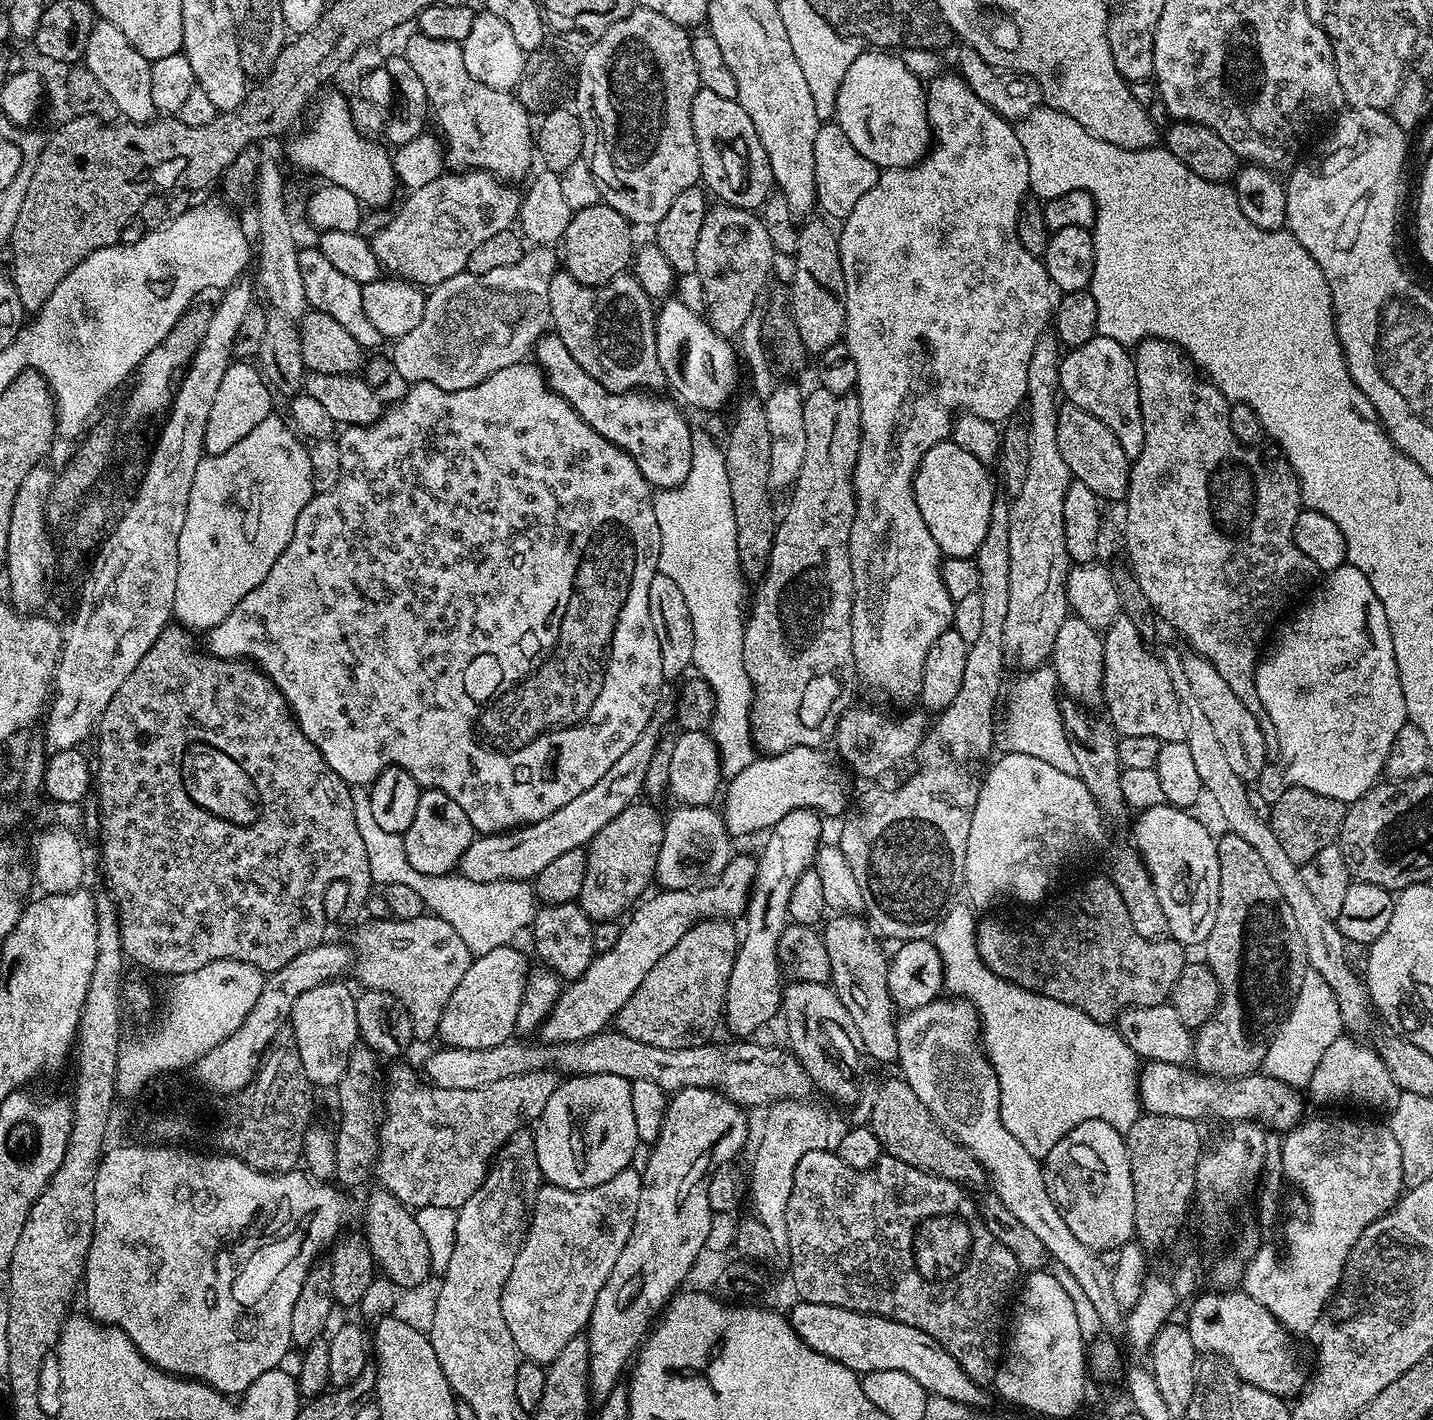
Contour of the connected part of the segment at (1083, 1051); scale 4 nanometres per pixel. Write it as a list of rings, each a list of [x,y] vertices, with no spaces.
[[[967,903],[954,904],[940,919],[934,943],[944,963],[945,989],[953,997],[971,1002],[980,1014],[984,1051],[1000,1083],[1000,1113],[1006,1130],[1010,1130],[1010,1134],[1014,1134],[1014,1138],[1018,1138],[1018,1142],[1022,1142],[1022,1146],[1026,1146],[1026,1150],[1037,1158],[1047,1156],[1066,1133],[1087,1120],[1101,1120],[1115,1128],[1127,1130],[1142,1115],[1136,1051],[1120,1037],[1111,1023],[1090,1018],[1082,1010],[1061,1000],[1019,988],[991,972],[978,954],[978,920],[972,917],[973,909]]]

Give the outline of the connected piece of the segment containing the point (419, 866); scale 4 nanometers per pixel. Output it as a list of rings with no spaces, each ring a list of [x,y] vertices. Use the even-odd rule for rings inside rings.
[[[430,788],[421,791],[414,822],[410,822],[410,830],[406,830],[403,837],[406,858],[414,870],[424,875],[447,876],[459,865],[462,854],[466,854],[472,845],[474,833],[470,818],[466,818],[462,806],[458,806],[458,802],[454,802],[454,798],[443,790]]]

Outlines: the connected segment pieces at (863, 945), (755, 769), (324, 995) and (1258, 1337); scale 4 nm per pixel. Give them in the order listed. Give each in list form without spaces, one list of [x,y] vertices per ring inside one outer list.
[[[854,914],[833,916],[836,917],[830,918],[822,930],[827,954],[830,955],[830,983],[858,1029],[865,1055],[884,1064],[895,1063],[898,1056],[897,1017],[889,994],[887,953],[884,954],[877,933],[866,920],[864,922]]]
[[[792,747],[788,751],[766,754],[752,760],[741,774],[731,777],[724,790],[726,798],[722,807],[728,832],[740,838],[758,830],[767,831],[797,808],[798,798],[812,802],[812,809],[825,817],[842,815],[848,804],[845,769],[833,766],[824,751],[823,747]]]
[[[325,982],[303,992],[292,1007],[290,1029],[296,1051],[301,1056],[306,1078],[312,1086],[339,1084],[352,1049],[357,1047],[360,1031],[356,1014],[356,996],[344,982]]]
[[[1243,1290],[1227,1291],[1221,1296],[1216,1292],[1204,1292],[1192,1304],[1186,1327],[1197,1353],[1213,1352],[1236,1371],[1240,1382],[1288,1398],[1305,1383],[1303,1374],[1292,1368],[1292,1356],[1288,1353],[1292,1348],[1289,1332],[1266,1306],[1262,1306],[1262,1302],[1254,1302],[1250,1294]]]

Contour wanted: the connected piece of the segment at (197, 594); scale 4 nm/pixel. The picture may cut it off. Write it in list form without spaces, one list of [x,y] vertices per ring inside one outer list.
[[[273,414],[267,416],[262,422],[258,422],[258,426],[254,426],[254,430],[250,430],[250,434],[246,434],[241,441],[230,446],[225,452],[217,456],[205,455],[198,462],[198,468],[194,470],[186,520],[182,522],[182,534],[178,534],[178,582],[174,590],[174,606],[172,607],[173,617],[189,630],[213,628],[218,622],[222,622],[222,618],[226,618],[226,614],[230,614],[230,610],[234,610],[238,601],[246,598],[246,594],[250,594],[263,582],[266,574],[270,574],[270,566],[274,566],[274,562],[278,560],[278,554],[282,554],[282,550],[286,550],[290,538],[294,538],[294,526],[298,522],[298,514],[302,514],[302,506],[306,506],[306,502],[310,502],[310,498],[314,495],[312,491],[312,467],[305,441],[287,423],[284,425],[278,416]]]

